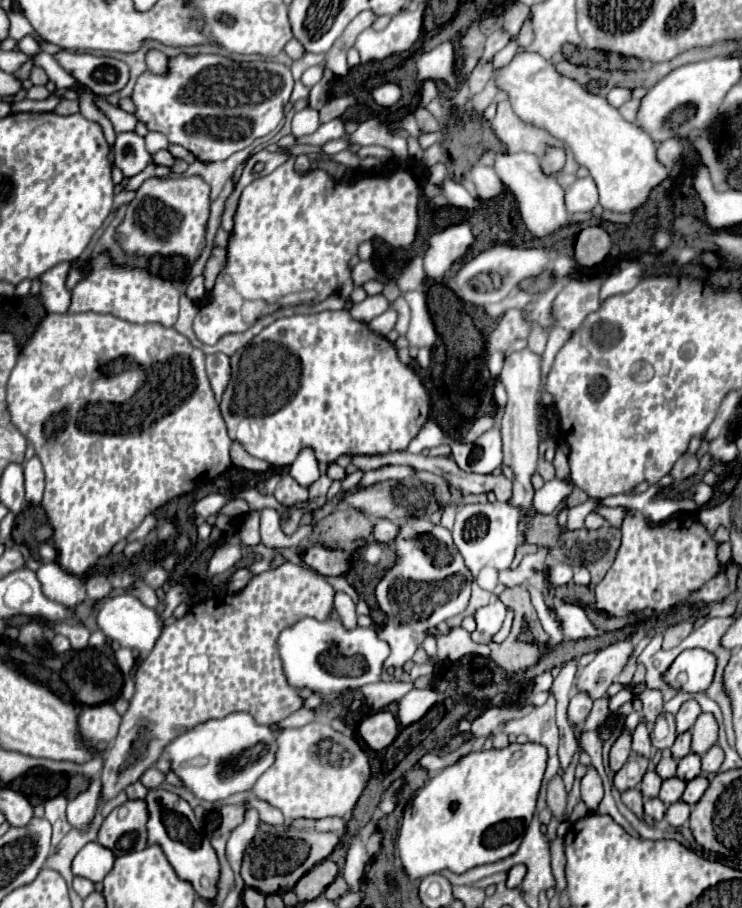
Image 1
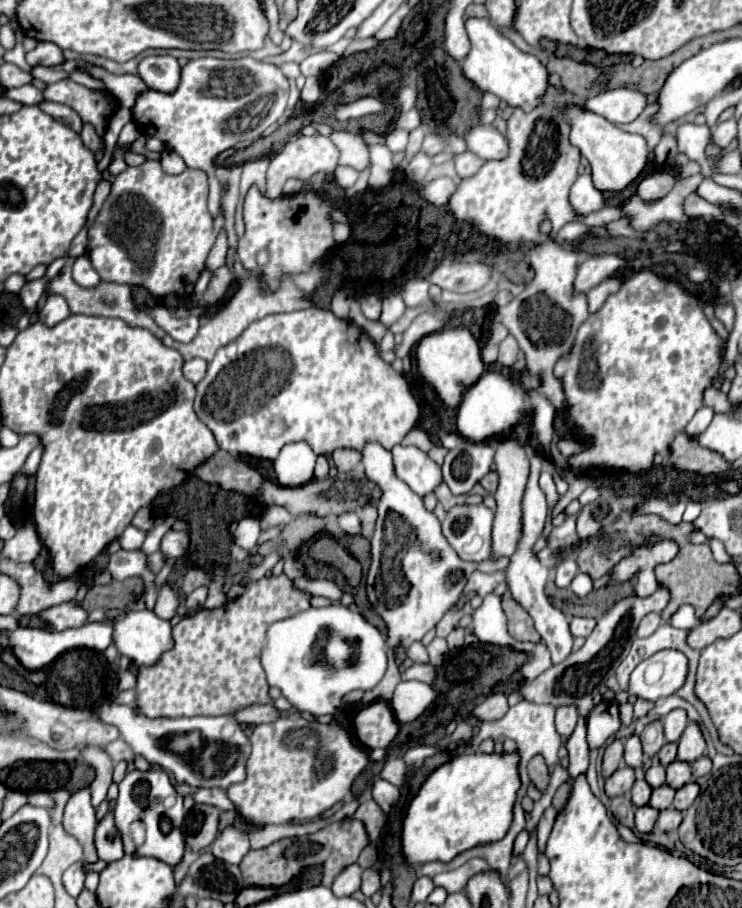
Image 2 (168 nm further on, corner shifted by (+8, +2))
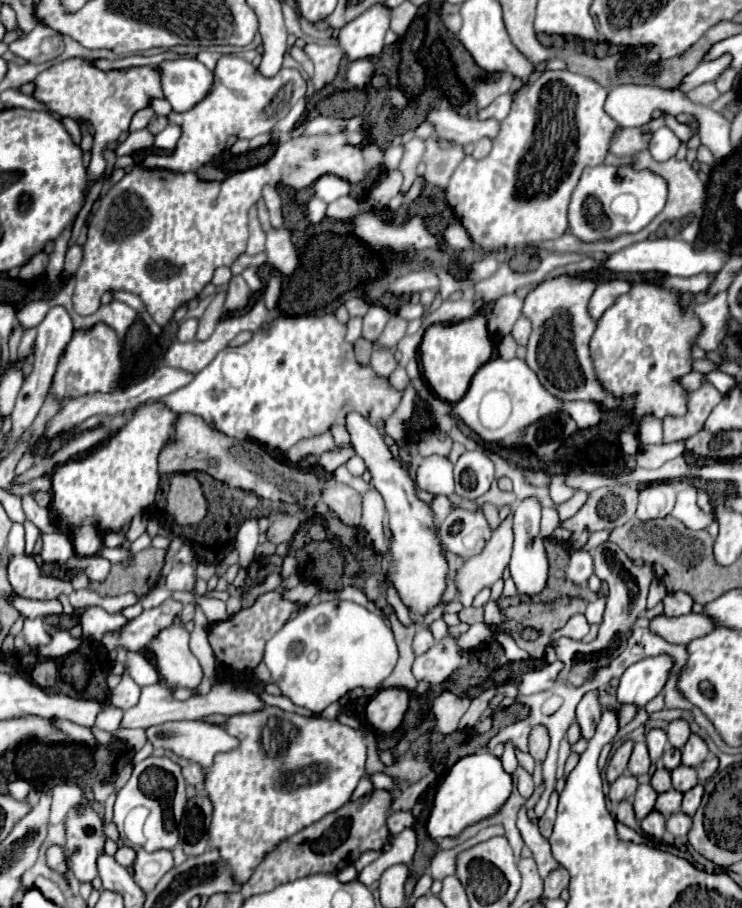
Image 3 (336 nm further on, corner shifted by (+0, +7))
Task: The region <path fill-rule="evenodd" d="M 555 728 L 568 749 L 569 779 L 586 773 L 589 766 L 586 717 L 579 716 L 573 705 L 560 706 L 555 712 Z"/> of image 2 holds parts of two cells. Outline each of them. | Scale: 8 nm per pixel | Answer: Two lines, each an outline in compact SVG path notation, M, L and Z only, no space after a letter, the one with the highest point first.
M560 706L555 712L555 728L558 731L561 741L568 740L575 730L579 717L578 709L572 706Z
M579 716L575 730L568 740L564 741L568 749L569 779L576 778L579 774L586 773L589 766L589 746L587 742L587 721L586 717Z

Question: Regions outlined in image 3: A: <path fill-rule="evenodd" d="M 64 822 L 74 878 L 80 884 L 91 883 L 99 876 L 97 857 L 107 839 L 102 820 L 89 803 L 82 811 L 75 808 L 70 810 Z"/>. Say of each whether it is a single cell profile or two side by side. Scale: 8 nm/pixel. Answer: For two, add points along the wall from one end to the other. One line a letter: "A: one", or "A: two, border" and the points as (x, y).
A: one

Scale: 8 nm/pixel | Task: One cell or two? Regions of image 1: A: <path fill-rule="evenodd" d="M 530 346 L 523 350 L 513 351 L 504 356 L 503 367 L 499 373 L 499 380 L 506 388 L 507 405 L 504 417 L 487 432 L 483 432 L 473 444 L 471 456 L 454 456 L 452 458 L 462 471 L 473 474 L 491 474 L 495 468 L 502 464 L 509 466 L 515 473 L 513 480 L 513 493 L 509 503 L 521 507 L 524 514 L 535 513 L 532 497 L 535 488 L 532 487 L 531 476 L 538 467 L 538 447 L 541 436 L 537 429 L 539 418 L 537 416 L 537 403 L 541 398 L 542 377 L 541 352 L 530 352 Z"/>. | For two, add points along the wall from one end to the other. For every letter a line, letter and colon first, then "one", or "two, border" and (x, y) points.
A: two, border (498, 423), (500, 443), (503, 463)

